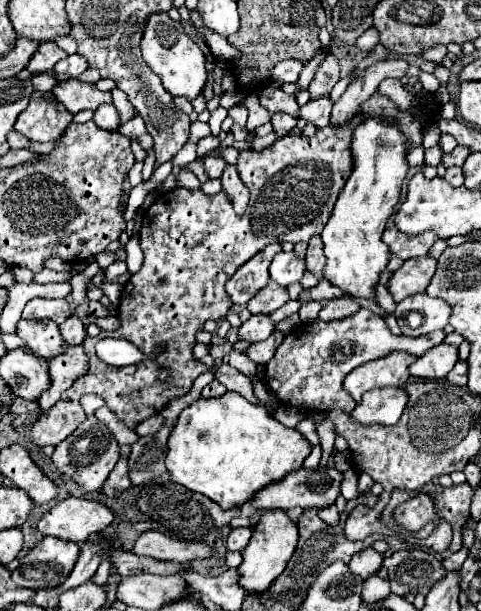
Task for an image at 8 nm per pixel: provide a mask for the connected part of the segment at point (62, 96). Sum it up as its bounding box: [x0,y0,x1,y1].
[52,79,110,113]

